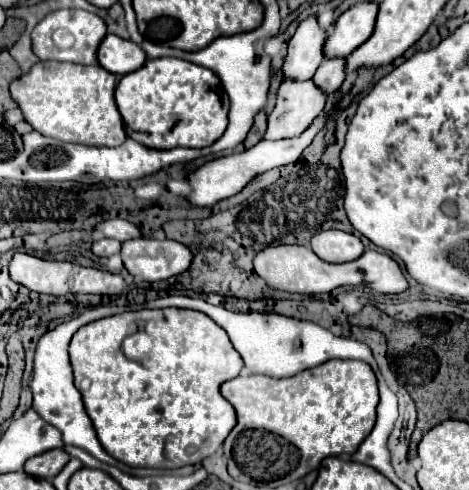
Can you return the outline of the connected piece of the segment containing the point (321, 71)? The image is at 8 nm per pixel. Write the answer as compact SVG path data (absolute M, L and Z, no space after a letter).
M324 58L320 68L314 74L314 80L326 88L326 94L332 94L340 88L346 78L346 58Z

